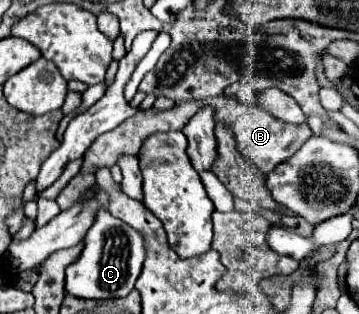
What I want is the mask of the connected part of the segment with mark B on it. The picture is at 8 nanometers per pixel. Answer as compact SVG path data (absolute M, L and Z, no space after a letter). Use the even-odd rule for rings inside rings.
M245 113L233 123L233 133L239 143L239 151L253 163L257 165L263 173L269 173L275 169L279 163L283 163L289 155L293 155L305 139L311 137L311 129L307 123L283 123L271 117L269 113Z

